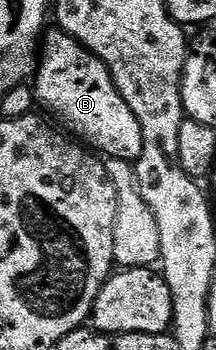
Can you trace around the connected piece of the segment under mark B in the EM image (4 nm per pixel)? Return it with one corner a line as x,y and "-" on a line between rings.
47,31
40,41
36,79
32,84
37,103
41,107
43,104
51,112
49,115
55,121
63,120
66,123
65,131
73,134
83,145
89,146
95,153
106,158
122,159
129,162
138,160
140,150
144,150
144,134
140,130
140,122
136,122
136,114
132,114
128,102
124,102
120,90
116,90
104,62
100,62
100,58
92,55
87,48
80,42
76,42
76,38
72,38
67,32
53,31

